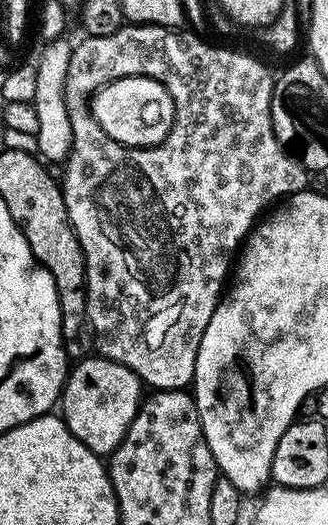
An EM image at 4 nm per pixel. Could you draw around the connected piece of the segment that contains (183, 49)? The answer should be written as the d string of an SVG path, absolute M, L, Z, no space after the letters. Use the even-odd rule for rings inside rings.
M123 24L107 36L82 37L82 42L78 41L71 52L71 65L67 68L65 84L67 116L71 122L71 148L69 157L63 163L65 175L60 175L59 185L61 194L65 197L69 222L73 226L73 231L77 233L81 251L85 254L87 316L92 337L95 339L95 350L100 357L109 358L112 362L131 368L131 372L140 376L142 383L153 390L183 390L192 383L203 332L207 332L207 324L211 324L211 316L226 289L227 279L230 277L239 247L266 208L272 207L274 203L288 195L300 194L310 185L310 175L305 167L281 145L275 136L275 128L271 120L271 96L275 78L274 75L269 75L268 68L259 59L252 58L241 50L212 46L211 43L204 42L193 34L177 35L177 33L176 29L167 26ZM120 78L154 78L167 88L173 101L173 127L169 135L157 146L124 146L111 140L107 132L99 128L91 109L91 99L98 90Z

